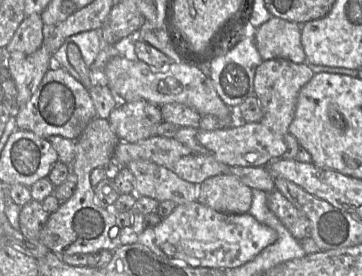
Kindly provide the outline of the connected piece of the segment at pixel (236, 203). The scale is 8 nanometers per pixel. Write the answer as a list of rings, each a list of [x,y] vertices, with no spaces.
[[[220,174],[204,180],[197,191],[197,201],[215,211],[228,214],[248,213],[252,188],[232,174]]]

